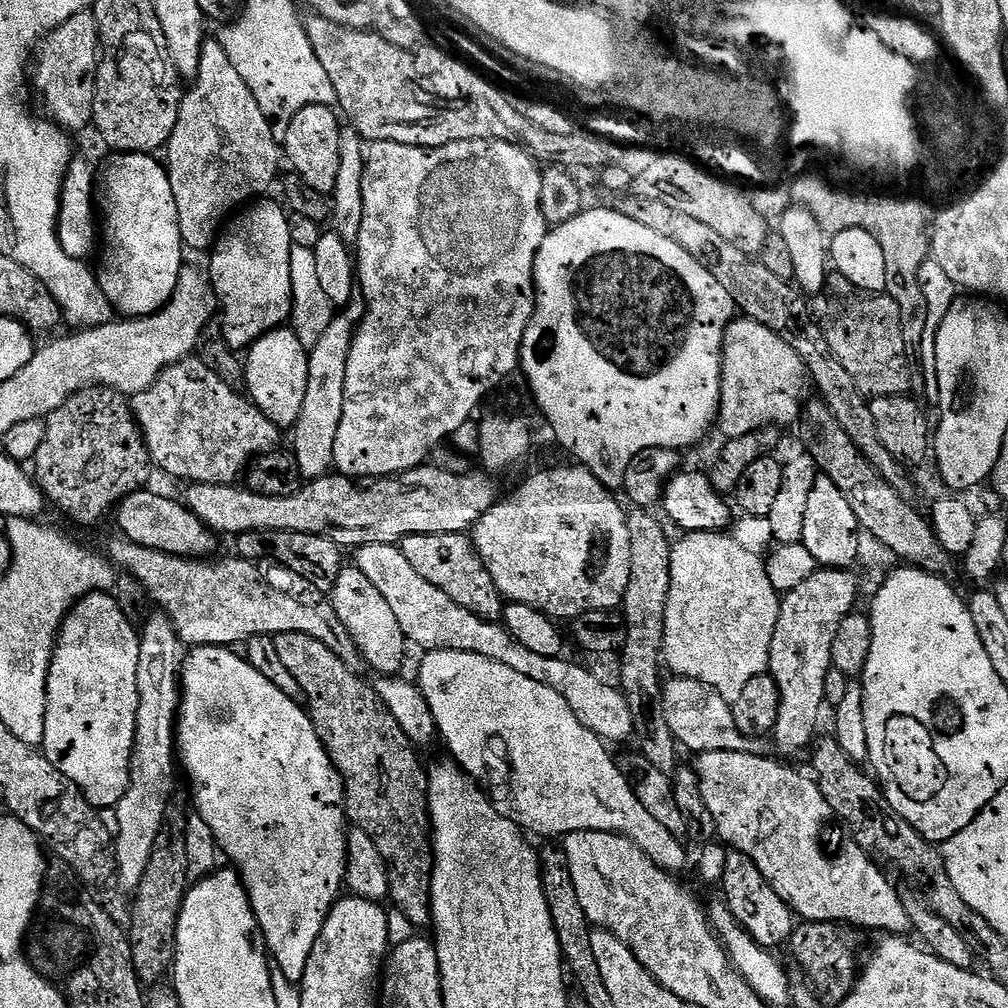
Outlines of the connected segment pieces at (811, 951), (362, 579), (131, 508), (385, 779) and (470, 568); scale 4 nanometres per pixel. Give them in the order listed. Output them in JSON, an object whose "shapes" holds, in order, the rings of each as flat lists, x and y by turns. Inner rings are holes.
{"shapes":[[[817,920,797,923,792,930,790,941,792,956,796,959,797,966,804,971,805,978,809,980,805,981,810,985,812,991,816,993,821,1005,824,1006,828,1006,828,1004,839,1006,844,997,852,991,853,984,856,983,858,975,858,964,856,968,856,948,852,945,851,938,843,930,845,931,839,923,823,924]],[[355,566,341,567,340,573,336,575,336,581,330,589,330,603,333,610,342,618,342,626,350,634,360,652,360,659,365,665,369,664,374,671,380,672,381,677,392,678,404,664,404,648,406,641,402,634,402,626,398,626,398,618,390,610,386,598,378,594,374,582,366,578]],[[148,491,130,494,121,504,116,505,114,517,123,539,171,556,204,558,215,553,212,551,216,548,217,537,179,499,171,500,168,496]],[[283,632,272,637,274,647,278,649,278,658,282,658,286,670,290,670,290,678,294,678,294,682,298,682,298,686,302,688,304,695,303,703,306,705,308,716,312,720,314,730,318,734,318,738,322,742,322,746,326,750,326,754,332,760,336,771,340,773,340,779,344,782,344,806,346,816,349,821,352,820,357,829,366,834,370,834,370,838,374,838,374,846,378,846,378,854,382,854,382,858,386,862,386,870,388,871,388,895,395,911,406,914,406,918,410,918,410,922,414,926,420,924,427,925,432,918,432,858,433,853,430,851,430,817,428,815,428,773,425,765,420,765,420,760,416,757,418,752,417,745,413,744,412,739,398,726,398,722,394,722,394,718,388,712,388,707,380,701,380,697,376,694,376,689,371,683,367,684,359,675,359,671,354,670,350,666,346,666,346,662,342,662,342,658,338,658,338,654,334,654,334,650,330,650,330,646,322,646,322,642,318,642,318,638,310,638,310,634,294,634,293,632]],[[465,533,454,534,414,534,401,540,400,552,406,554,406,562,431,582,438,586,442,594,450,594,458,606,478,614,478,618,499,621,504,615,505,599,500,595,498,586,494,586,494,578,490,578,490,570,480,561,476,547]]]}

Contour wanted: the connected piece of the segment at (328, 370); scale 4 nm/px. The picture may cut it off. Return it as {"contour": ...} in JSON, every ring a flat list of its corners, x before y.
{"contour":[[348,312,345,316,333,315,326,334,308,354,310,378,306,382,306,402,302,402,302,414,294,429,296,437,290,445,296,457,296,465,305,481,316,480,319,476,329,475,333,467,334,438,338,438,338,422,342,422,342,402,346,386,346,358,350,352,353,335,358,327,358,316]]}

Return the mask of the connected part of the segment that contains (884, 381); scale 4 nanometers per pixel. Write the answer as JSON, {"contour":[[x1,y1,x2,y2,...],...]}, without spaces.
{"contour":[[839,274,829,275,827,287,830,289,828,313,822,319,822,327,834,358,854,378,858,390,867,398,905,395,912,387,912,373,908,369,908,347,902,334,898,302,887,294,855,288]]}

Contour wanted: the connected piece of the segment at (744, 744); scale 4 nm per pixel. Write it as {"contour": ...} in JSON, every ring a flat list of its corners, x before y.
{"contour":[[672,678,663,685,664,717,681,749,689,748,692,754,702,752,754,752,767,753,769,741,764,738,744,736,734,726,731,703,723,700,717,692,697,680]]}

